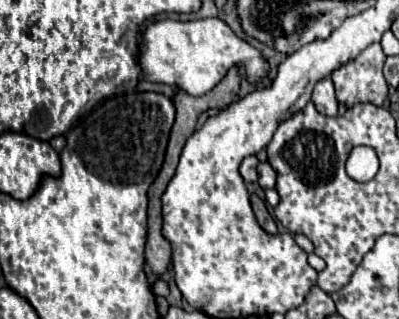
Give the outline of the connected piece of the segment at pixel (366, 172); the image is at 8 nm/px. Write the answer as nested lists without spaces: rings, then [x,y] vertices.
[[[354,147],[348,157],[346,171],[356,181],[370,181],[378,171],[378,157],[376,157],[374,149]]]

